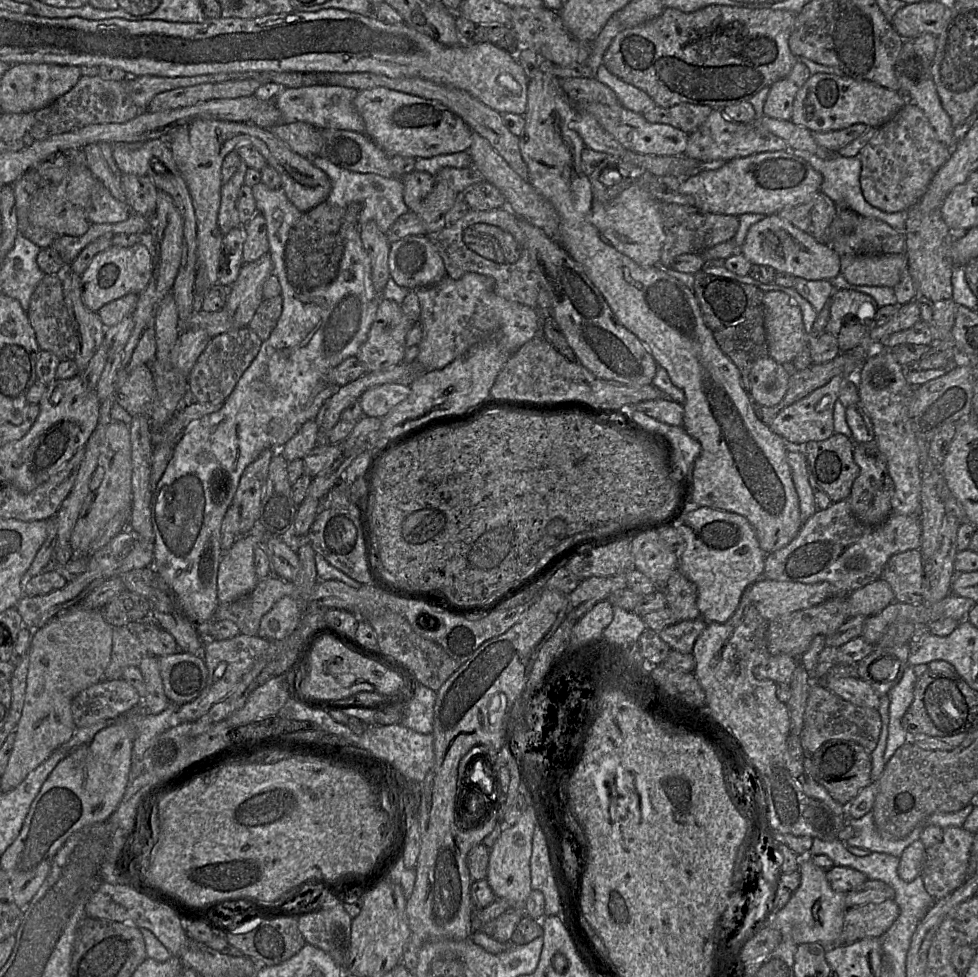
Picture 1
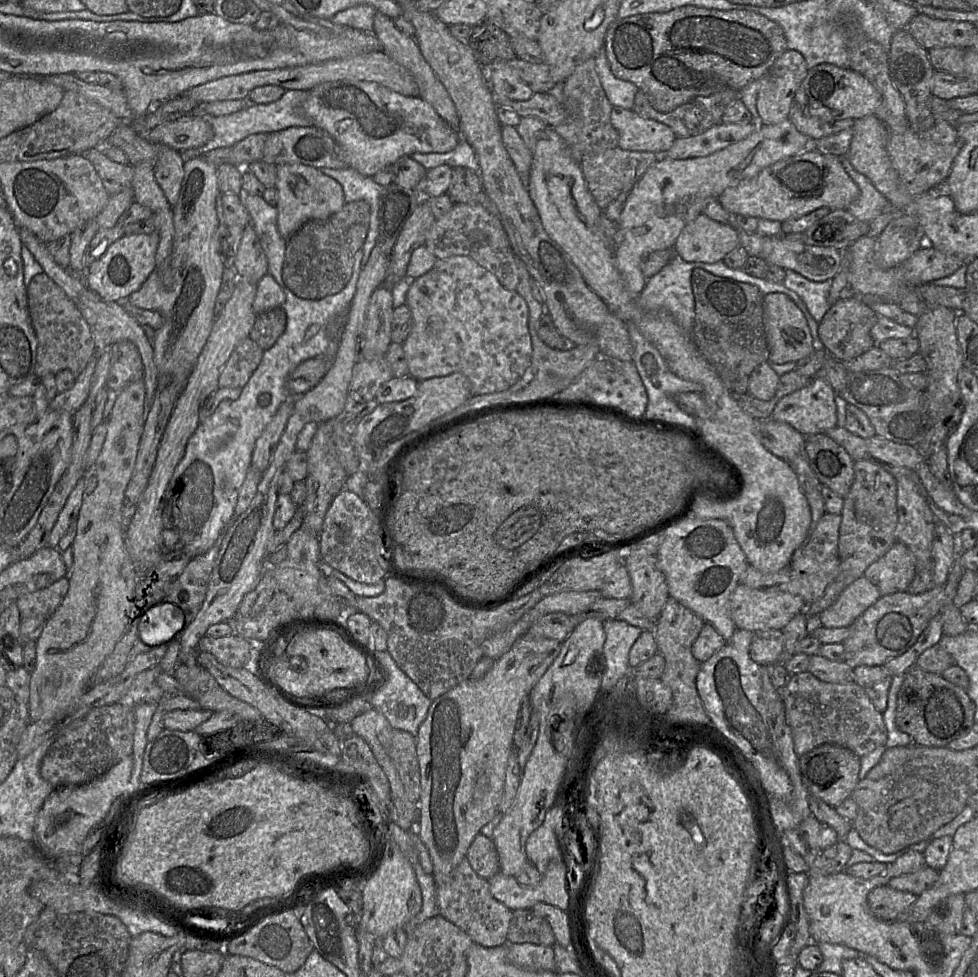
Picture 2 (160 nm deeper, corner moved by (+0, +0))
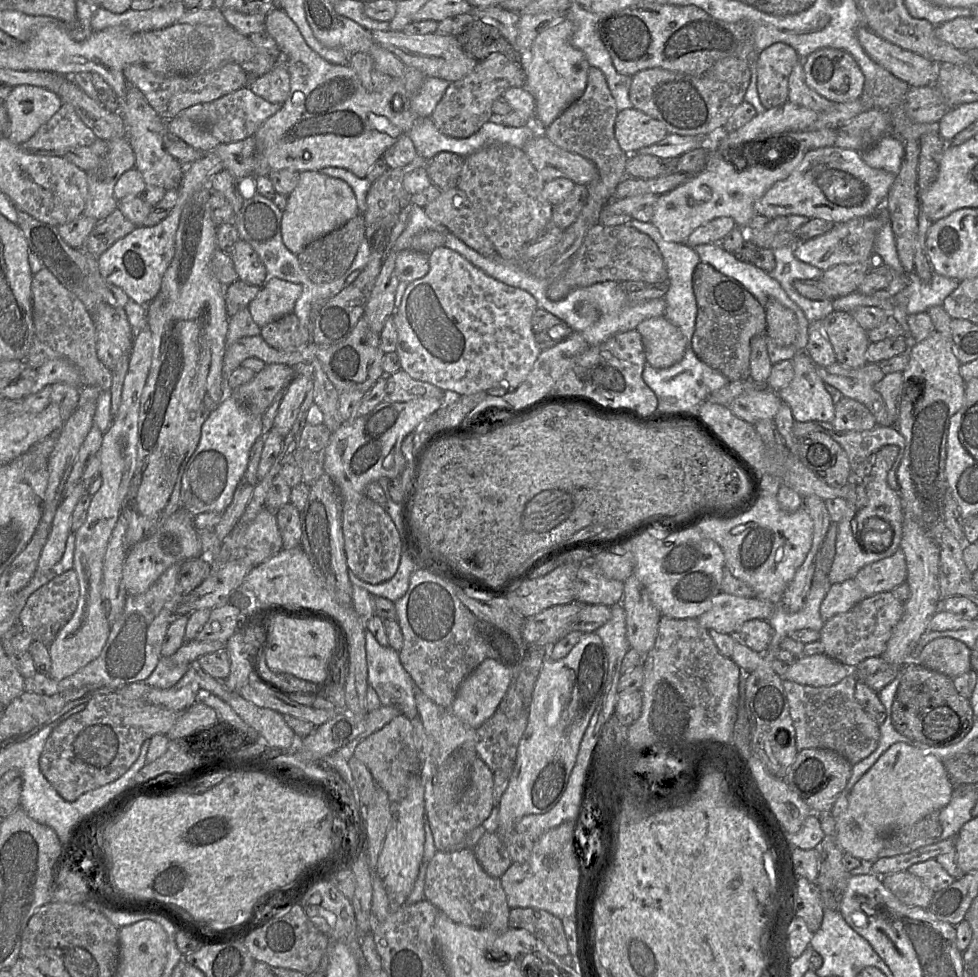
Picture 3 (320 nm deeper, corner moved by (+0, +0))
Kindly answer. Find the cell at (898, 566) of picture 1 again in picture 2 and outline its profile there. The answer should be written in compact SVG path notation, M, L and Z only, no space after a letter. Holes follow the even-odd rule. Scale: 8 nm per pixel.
M896 541L889 550L865 571L864 577L874 584L881 597L906 592L916 575L916 560L911 550Z

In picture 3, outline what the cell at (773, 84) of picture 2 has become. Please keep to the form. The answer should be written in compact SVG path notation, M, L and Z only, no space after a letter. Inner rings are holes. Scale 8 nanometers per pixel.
M781 42L758 53L757 91L766 110L788 100L789 77L800 60L802 59L791 46Z

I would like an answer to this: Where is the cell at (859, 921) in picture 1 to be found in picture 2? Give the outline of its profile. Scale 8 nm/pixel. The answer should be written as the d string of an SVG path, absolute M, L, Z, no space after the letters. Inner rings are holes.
M882 885L868 895L868 905L873 915L882 921L893 921L905 914L918 896Z

